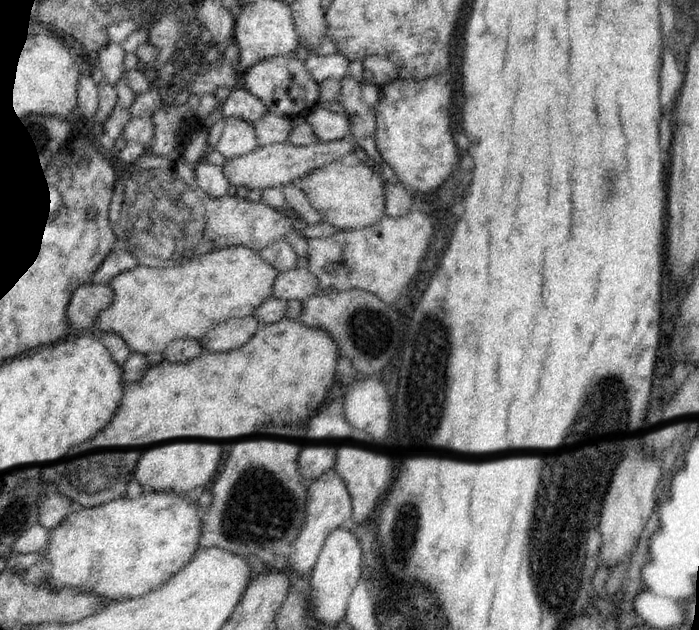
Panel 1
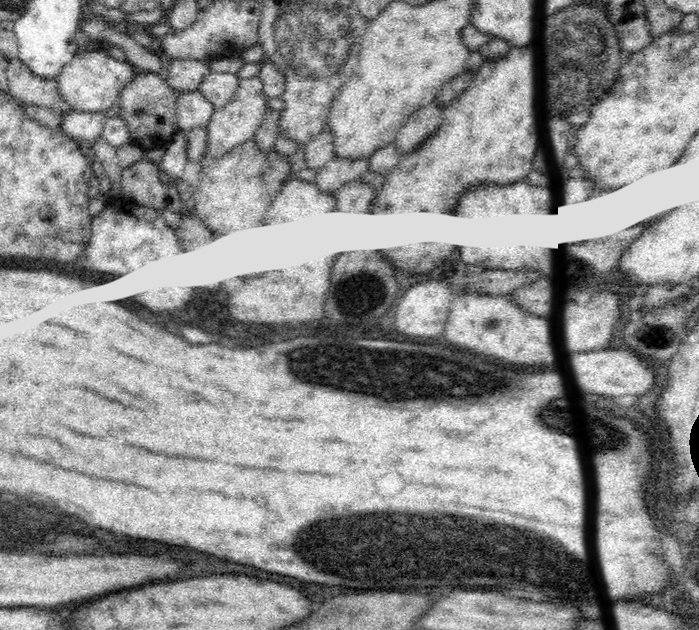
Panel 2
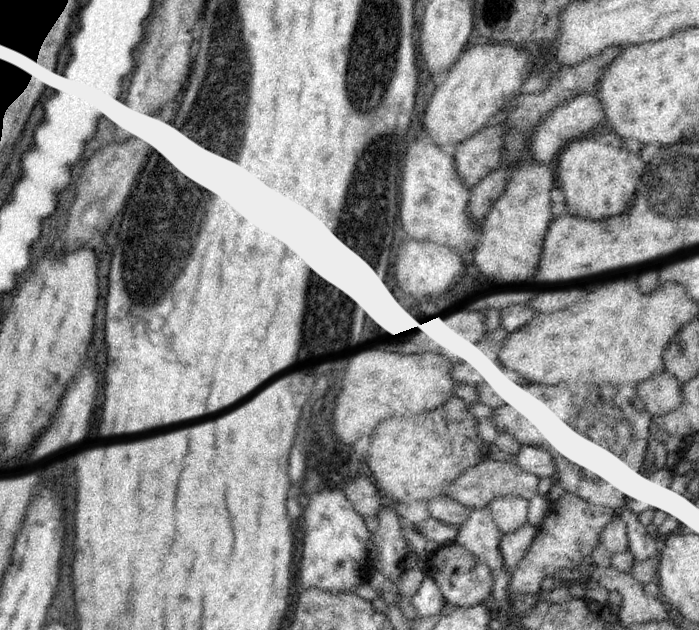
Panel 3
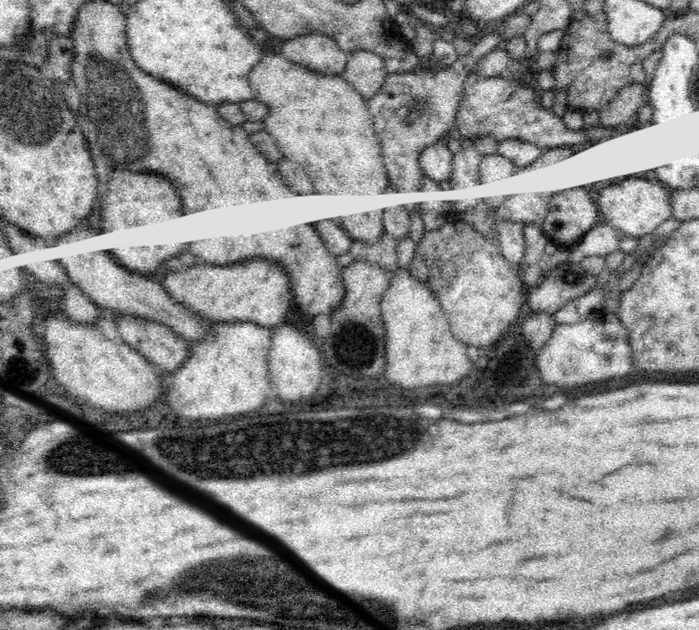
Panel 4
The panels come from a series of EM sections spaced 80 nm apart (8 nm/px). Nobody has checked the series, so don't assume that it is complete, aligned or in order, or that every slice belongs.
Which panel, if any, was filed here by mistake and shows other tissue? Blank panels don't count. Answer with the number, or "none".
none

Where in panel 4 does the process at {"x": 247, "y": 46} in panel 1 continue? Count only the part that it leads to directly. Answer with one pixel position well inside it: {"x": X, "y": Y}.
{"x": 639, "y": 207}

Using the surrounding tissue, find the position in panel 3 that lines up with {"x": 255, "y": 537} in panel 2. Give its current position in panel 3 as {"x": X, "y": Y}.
{"x": 131, "y": 347}

